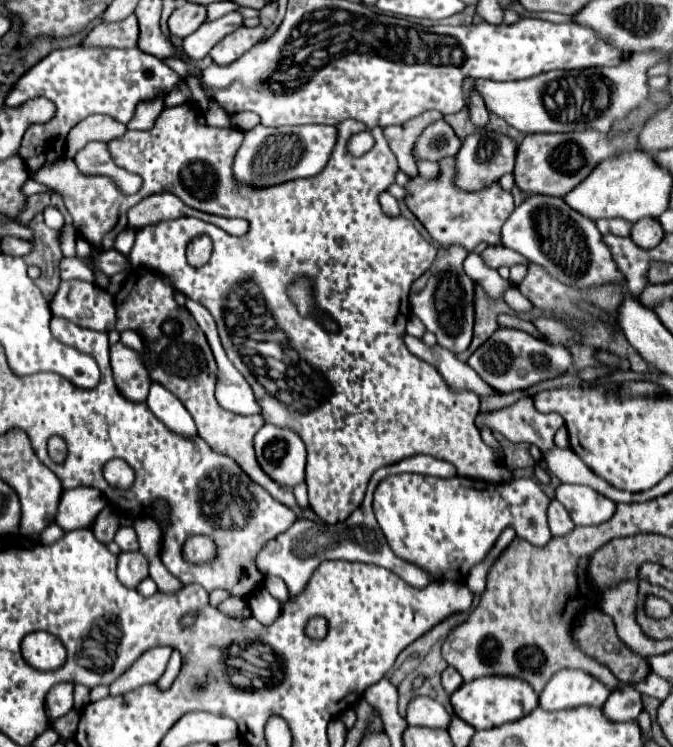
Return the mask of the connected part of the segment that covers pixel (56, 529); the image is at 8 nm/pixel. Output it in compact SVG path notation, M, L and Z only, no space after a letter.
M56 523L50 524L41 532L40 540L42 544L52 544L64 536L65 532Z

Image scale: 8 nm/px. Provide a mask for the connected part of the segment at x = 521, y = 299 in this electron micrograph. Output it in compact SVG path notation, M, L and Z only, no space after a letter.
M509 286L505 292L503 292L503 296L501 296L515 312L525 312L525 310L529 310L529 300L519 292L519 288L515 288L515 286Z

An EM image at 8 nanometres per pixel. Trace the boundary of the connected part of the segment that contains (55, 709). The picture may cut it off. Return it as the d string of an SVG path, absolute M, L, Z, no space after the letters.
M61 682L55 684L49 694L47 694L47 716L51 722L55 722L57 718L65 716L67 712L73 709L74 699L73 699L74 684L69 682Z

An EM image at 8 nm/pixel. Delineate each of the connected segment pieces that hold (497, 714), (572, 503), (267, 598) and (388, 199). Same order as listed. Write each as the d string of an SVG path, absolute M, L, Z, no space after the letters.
M481 676L481 680L465 682L457 692L453 692L451 704L461 720L477 730L487 730L515 722L533 712L539 706L539 694L533 692L531 684L525 684L525 680L515 680L515 676Z
M559 484L555 488L555 500L567 508L577 526L603 524L615 512L615 502L591 490L589 486Z
M259 588L253 596L249 596L249 602L253 616L265 626L269 626L281 614L281 602L273 598L265 588Z
M383 192L383 194L381 194L381 206L385 208L385 214L387 214L387 216L399 216L399 214L401 214L399 202L397 202L389 192Z

